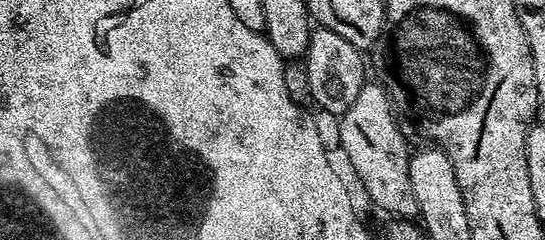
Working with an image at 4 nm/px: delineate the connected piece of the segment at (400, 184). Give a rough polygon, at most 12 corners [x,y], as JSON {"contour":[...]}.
{"contour":[[380,81],[340,115],[341,150],[394,219],[418,217],[411,149]]}

